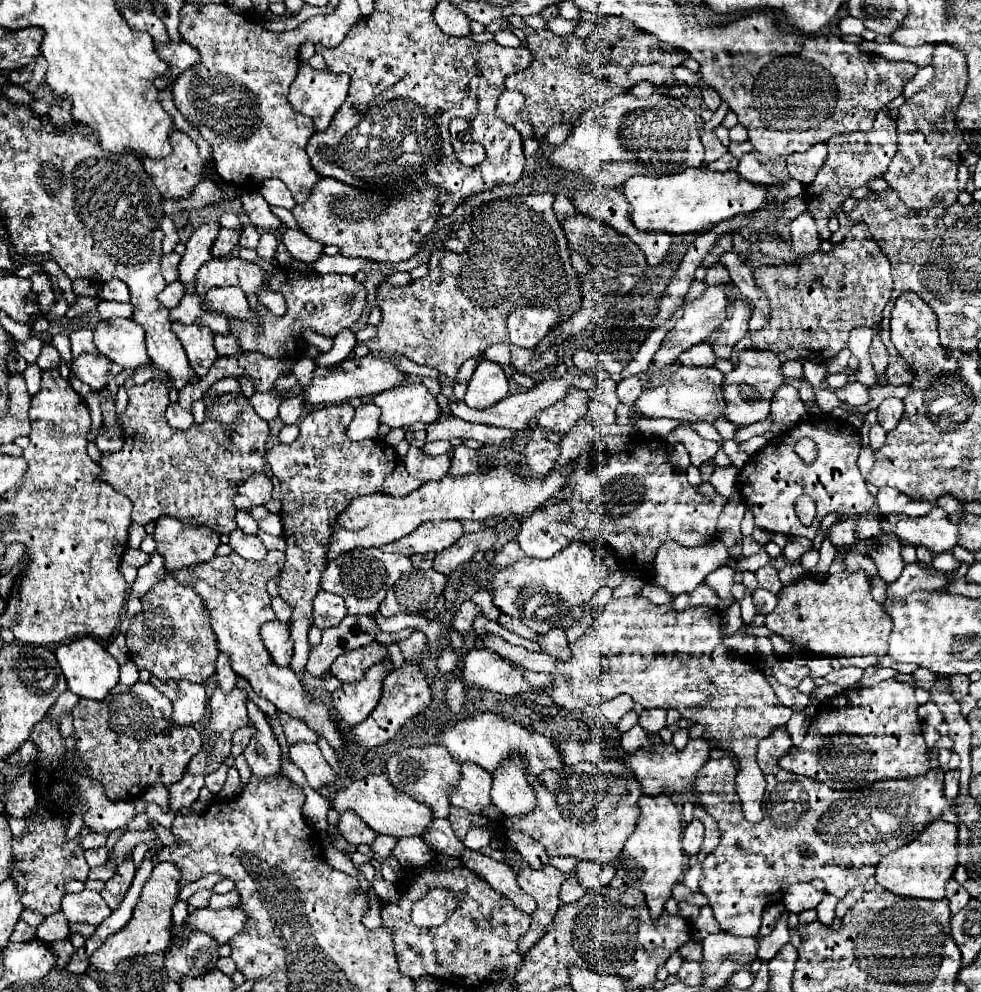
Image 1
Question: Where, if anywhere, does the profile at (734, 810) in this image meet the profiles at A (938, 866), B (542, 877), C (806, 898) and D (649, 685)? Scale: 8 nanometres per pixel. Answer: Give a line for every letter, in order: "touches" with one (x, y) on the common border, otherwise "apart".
A: touches (914, 838)
B: apart
C: touches (792, 884)
D: touches (764, 781)

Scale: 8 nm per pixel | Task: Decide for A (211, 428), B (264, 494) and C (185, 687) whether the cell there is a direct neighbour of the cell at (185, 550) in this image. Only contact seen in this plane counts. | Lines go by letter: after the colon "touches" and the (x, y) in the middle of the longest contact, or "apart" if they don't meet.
A: touches (189, 522)
B: apart
C: apart

